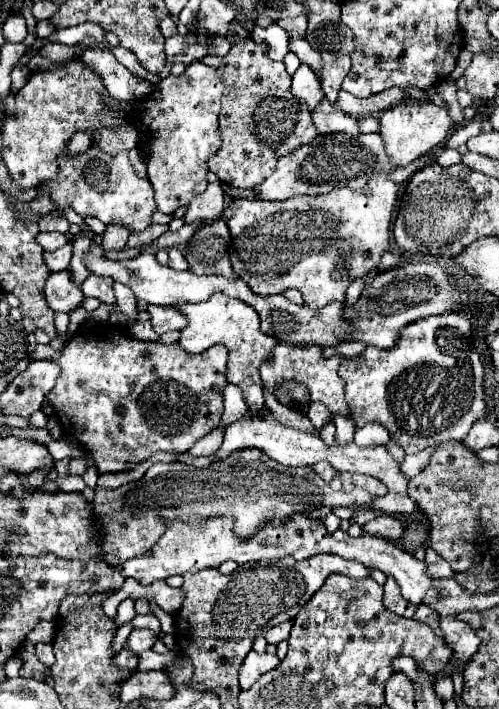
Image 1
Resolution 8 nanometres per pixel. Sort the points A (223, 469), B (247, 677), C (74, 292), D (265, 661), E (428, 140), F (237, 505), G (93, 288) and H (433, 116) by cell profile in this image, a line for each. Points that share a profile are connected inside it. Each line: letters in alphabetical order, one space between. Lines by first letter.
A F
B D
C
E H
G

